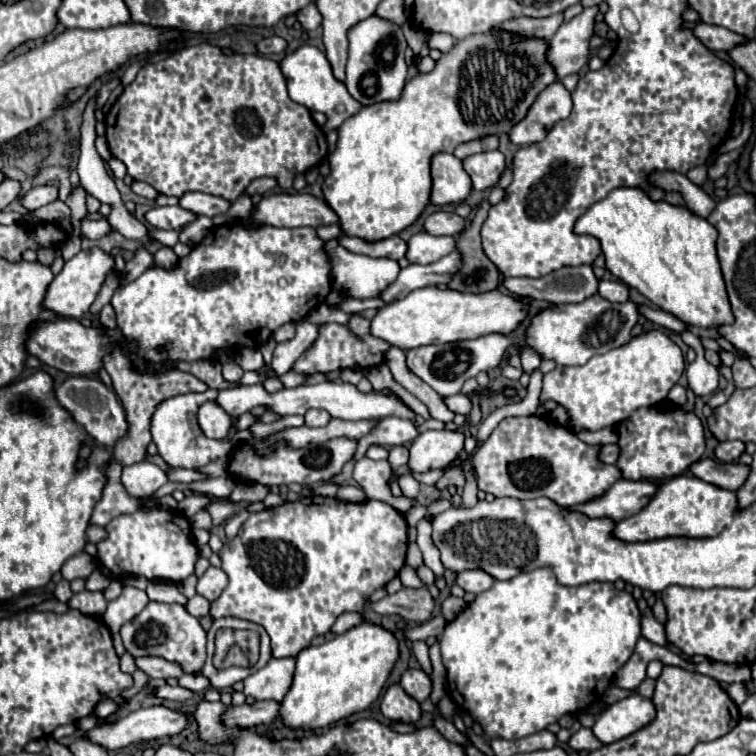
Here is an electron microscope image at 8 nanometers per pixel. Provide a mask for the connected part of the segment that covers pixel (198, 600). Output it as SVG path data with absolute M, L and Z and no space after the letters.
M197 594L197 596L193 596L193 598L187 600L185 610L187 610L191 616L195 616L195 618L205 616L205 614L209 614L209 600L205 600L203 596Z

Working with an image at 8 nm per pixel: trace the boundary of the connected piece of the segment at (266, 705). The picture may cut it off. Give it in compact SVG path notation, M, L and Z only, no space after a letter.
M255 702L241 706L227 706L221 714L221 724L227 728L255 728L261 724L271 724L279 716L279 702Z

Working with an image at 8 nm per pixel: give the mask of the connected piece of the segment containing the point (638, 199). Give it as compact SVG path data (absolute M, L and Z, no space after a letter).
M615 188L607 198L595 202L575 222L575 234L595 236L601 242L605 266L613 276L617 276L627 286L637 288L645 298L685 324L717 328L719 324L733 322L723 274L717 260L717 230L705 222L705 218L689 212L687 206L673 206L665 200L651 200L643 188Z

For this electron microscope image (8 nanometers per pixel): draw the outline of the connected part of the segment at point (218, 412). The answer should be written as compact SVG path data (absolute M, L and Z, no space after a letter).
M205 402L201 404L199 412L197 412L197 420L199 420L199 426L203 430L203 434L207 438L225 438L229 434L229 428L231 428L231 416L221 408L217 406L215 402Z

